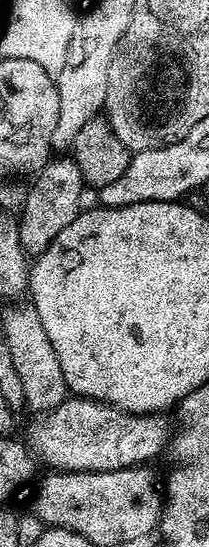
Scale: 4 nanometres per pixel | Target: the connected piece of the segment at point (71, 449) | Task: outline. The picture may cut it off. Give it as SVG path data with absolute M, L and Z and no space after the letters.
M69 396L63 401L63 405L56 408L56 410L46 411L36 422L31 422L27 426L27 438L25 437L25 445L32 455L40 463L43 462L52 471L58 472L61 470L72 470L73 472L109 472L110 470L124 470L130 466L141 466L150 463L150 458L158 456L159 452L164 451L165 445L169 440L169 426L167 430L166 417L159 414L128 414L125 410L120 410L118 406L109 406L105 402L97 402L93 398L80 398L78 396Z

